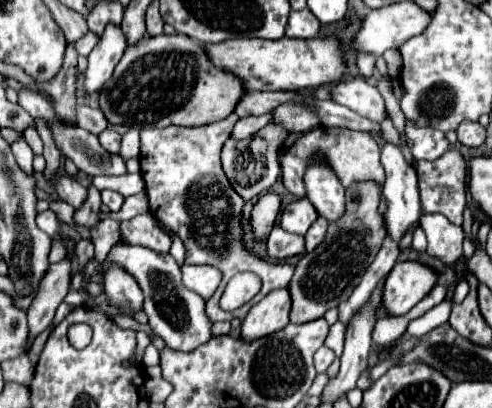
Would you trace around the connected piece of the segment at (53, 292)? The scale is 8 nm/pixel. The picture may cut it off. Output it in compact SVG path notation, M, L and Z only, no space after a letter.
M61 260L57 264L49 264L47 274L43 274L43 282L39 288L39 294L27 308L27 320L29 320L29 338L27 338L27 350L33 344L35 336L41 334L53 320L53 314L65 294L69 292L69 260Z

